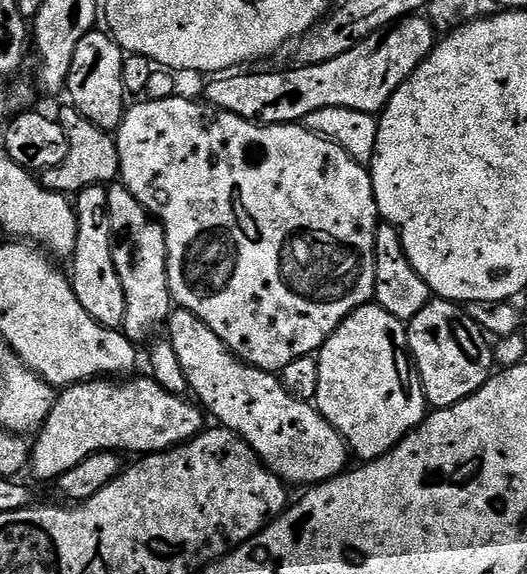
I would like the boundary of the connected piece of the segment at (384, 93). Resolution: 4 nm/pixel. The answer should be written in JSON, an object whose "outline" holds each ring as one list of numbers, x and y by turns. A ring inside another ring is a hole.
{"outline":[[411,16,409,18,400,18,397,22,387,24,382,30,378,30,374,34,362,39,360,44,356,44,356,48,352,48,348,52,344,52,344,56,336,56,332,60,328,60,324,64,312,64,311,66,295,65,293,68,282,68,286,70,270,70,267,74,242,74,246,72,230,72,225,76,214,76,209,79,210,82,206,86,205,101,209,105,215,106,218,110,227,110,236,116,240,116,249,122,258,122,261,126,288,126,291,124,301,123,312,112,316,112,320,108,352,108,356,112,368,112,377,115,385,110,388,103,392,100,392,96,396,92,396,88,400,88,400,84,404,84,404,80,408,80,408,76,412,76,412,72,416,72,418,65,426,59,436,45,435,27,431,26,429,17]]}

